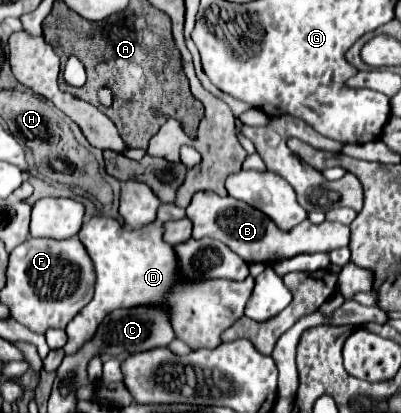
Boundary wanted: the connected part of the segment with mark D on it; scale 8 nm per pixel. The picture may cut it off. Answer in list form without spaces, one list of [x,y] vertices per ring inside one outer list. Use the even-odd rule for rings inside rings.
[[[93,216],[83,224],[77,236],[95,264],[97,284],[93,300],[67,326],[69,340],[63,346],[65,356],[75,354],[89,342],[107,314],[135,306],[165,306],[175,338],[183,340],[191,350],[217,348],[221,334],[243,316],[253,292],[253,276],[247,276],[243,282],[225,278],[185,282],[177,272],[179,266],[173,246],[163,240],[163,226],[147,224],[139,230],[131,230],[109,216]]]

